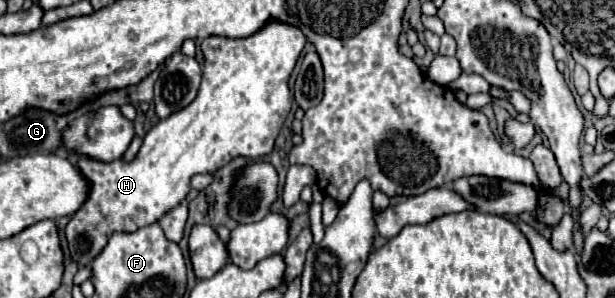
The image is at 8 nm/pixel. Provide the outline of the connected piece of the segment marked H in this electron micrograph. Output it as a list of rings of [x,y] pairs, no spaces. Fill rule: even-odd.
[[[267,22],[265,28],[255,32],[249,38],[233,40],[223,36],[209,36],[201,42],[201,52],[205,56],[203,64],[203,80],[197,98],[183,110],[171,114],[165,120],[159,120],[143,138],[143,144],[135,156],[135,160],[125,162],[97,162],[89,160],[87,156],[79,156],[77,168],[89,182],[87,202],[71,216],[69,224],[65,226],[65,238],[69,246],[71,260],[83,268],[89,266],[97,256],[99,250],[107,244],[107,238],[113,232],[135,232],[143,226],[157,222],[167,210],[175,208],[191,190],[191,178],[195,174],[207,174],[223,168],[237,156],[261,158],[267,156],[273,146],[275,138],[291,110],[291,94],[289,94],[289,76],[295,68],[295,62],[307,44],[305,34],[289,24],[281,22]]]

